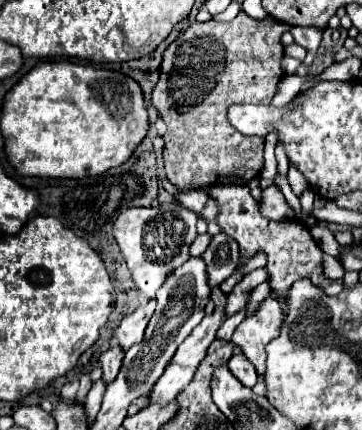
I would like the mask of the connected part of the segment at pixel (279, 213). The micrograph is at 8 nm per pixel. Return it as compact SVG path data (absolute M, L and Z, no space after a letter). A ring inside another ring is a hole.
M269 185L265 191L263 191L263 201L259 203L261 205L261 213L269 219L291 219L293 217L293 211L289 209L283 193L279 191L277 185Z

